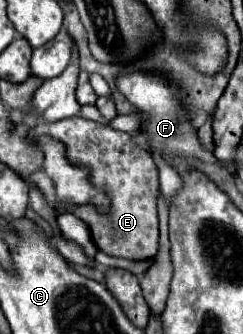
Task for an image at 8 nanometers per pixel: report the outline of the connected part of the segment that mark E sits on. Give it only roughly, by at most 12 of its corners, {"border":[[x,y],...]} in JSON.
{"border":[[81,117],[39,125],[91,171],[109,211],[75,205],[107,255],[157,255],[159,169],[129,133]]}

